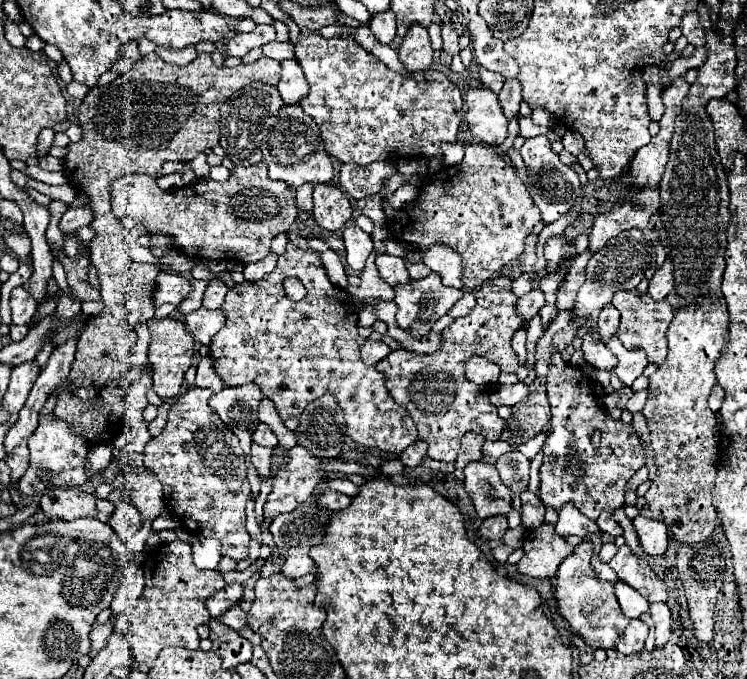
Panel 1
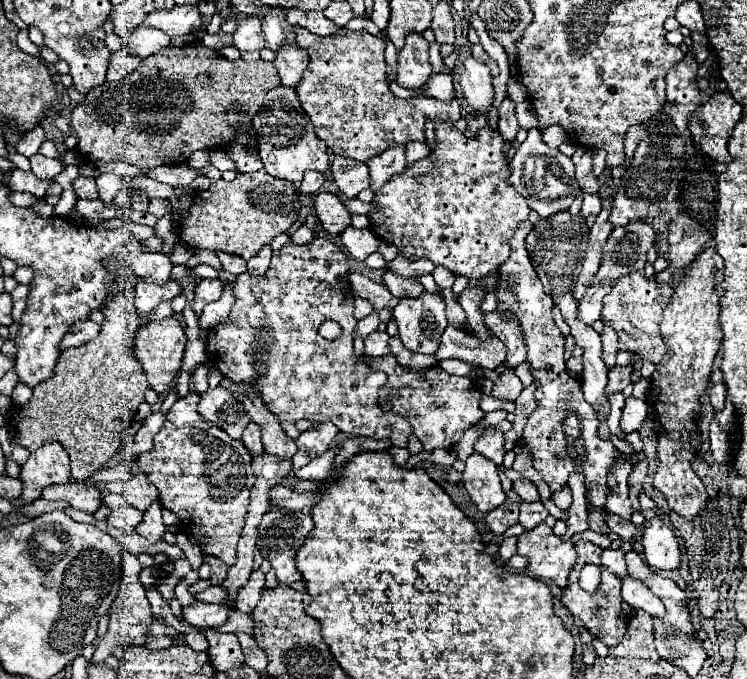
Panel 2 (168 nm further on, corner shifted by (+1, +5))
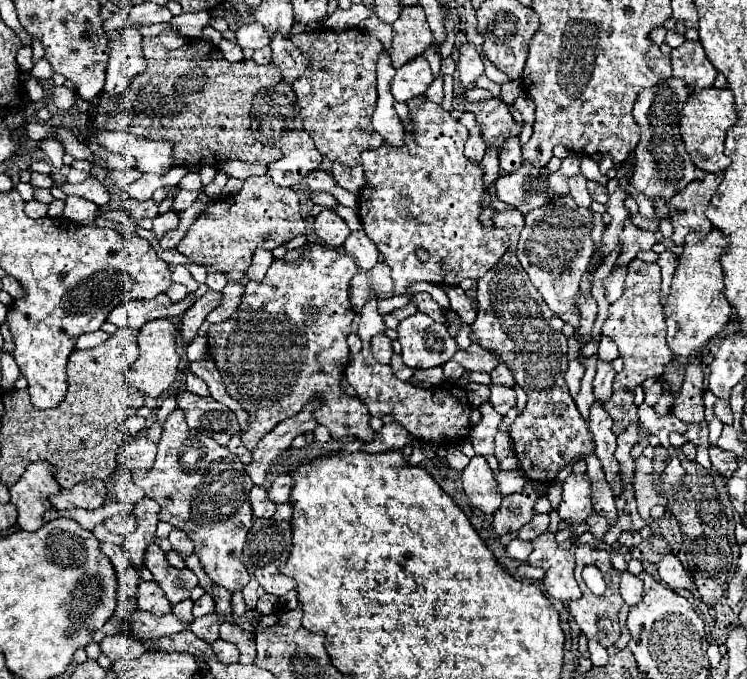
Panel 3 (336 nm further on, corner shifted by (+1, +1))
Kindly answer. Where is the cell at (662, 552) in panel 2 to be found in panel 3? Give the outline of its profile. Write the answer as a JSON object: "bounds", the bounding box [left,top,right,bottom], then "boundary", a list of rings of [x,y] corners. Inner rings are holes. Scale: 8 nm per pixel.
{"bounds":[658,553,694,591],"boundary":[[[666,553],[662,561],[658,563],[658,575],[662,583],[666,583],[672,589],[688,589],[688,591],[694,589],[692,575],[688,575],[688,571],[682,567],[682,563],[672,553]]]}

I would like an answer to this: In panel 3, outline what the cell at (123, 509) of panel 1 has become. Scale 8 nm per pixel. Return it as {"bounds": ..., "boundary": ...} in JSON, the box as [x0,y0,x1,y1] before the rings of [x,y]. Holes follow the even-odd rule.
{"bounds":[104,515,136,537],"boundary":[[[128,515],[128,517],[110,517],[110,519],[104,521],[104,527],[114,535],[128,537],[136,529],[136,519],[132,515]]]}

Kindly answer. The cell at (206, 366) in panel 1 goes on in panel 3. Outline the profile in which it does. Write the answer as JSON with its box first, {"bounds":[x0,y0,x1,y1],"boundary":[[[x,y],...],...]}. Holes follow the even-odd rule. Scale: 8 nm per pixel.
{"bounds":[186,373,208,395],"boundary":[[[188,373],[188,377],[186,377],[186,389],[190,393],[194,393],[194,395],[208,395],[208,389],[206,389],[204,381],[198,379],[198,377],[194,377],[192,373]]]}

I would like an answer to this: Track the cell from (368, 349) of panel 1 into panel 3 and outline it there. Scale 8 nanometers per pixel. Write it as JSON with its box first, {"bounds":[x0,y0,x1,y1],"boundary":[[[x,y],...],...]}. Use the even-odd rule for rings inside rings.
{"bounds":[372,333,392,363],"boundary":[[[380,333],[380,335],[372,337],[372,355],[380,363],[390,363],[390,357],[392,357],[392,341],[388,339],[388,335]]]}

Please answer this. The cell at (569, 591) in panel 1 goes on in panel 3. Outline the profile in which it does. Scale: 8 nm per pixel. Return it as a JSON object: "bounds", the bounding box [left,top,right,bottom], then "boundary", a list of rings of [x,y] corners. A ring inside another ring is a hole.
{"bounds":[570,545,624,649],"boundary":[[[578,545],[578,547],[576,547],[576,561],[578,561],[578,567],[576,567],[574,575],[578,585],[580,585],[580,589],[584,591],[584,595],[582,595],[580,601],[570,601],[570,613],[574,615],[576,623],[580,625],[582,633],[584,633],[588,639],[594,639],[594,641],[598,641],[602,647],[608,649],[608,647],[612,647],[612,645],[618,641],[618,637],[620,637],[618,611],[620,611],[620,607],[624,605],[624,599],[620,597],[620,591],[618,591],[620,573],[614,571],[614,569],[610,567],[606,553],[604,553],[604,555],[602,555],[602,553],[604,553],[604,551],[598,551],[598,549],[590,547],[590,545]],[[586,563],[598,565],[598,567],[600,567],[600,573],[602,573],[602,577],[604,577],[604,581],[606,581],[606,591],[604,591],[604,595],[600,595],[600,597],[596,597],[596,595],[586,587],[586,583],[582,581],[581,569]]]}

